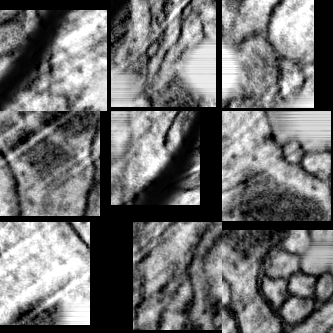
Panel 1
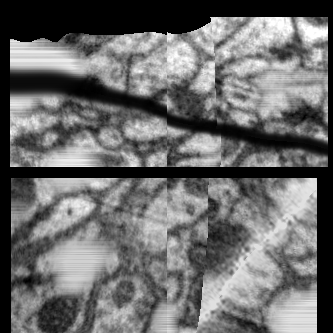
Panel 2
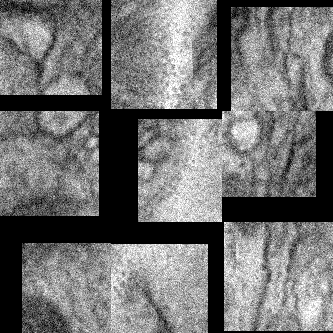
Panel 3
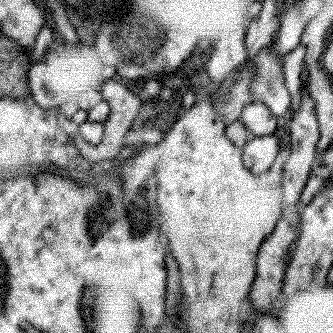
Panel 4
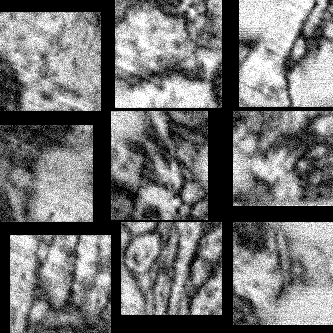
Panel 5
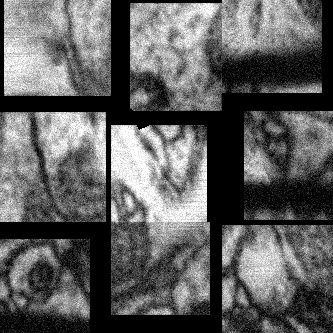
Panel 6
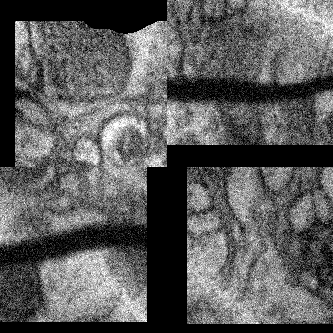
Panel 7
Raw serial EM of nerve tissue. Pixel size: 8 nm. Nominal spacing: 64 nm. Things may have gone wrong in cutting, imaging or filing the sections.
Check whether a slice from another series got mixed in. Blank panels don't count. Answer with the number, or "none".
2

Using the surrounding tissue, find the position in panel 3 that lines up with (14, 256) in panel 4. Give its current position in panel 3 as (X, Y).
(68, 312)

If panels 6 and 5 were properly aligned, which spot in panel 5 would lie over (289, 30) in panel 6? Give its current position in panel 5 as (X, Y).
(257, 83)

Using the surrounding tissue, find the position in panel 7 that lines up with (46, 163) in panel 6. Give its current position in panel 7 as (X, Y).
(313, 115)

